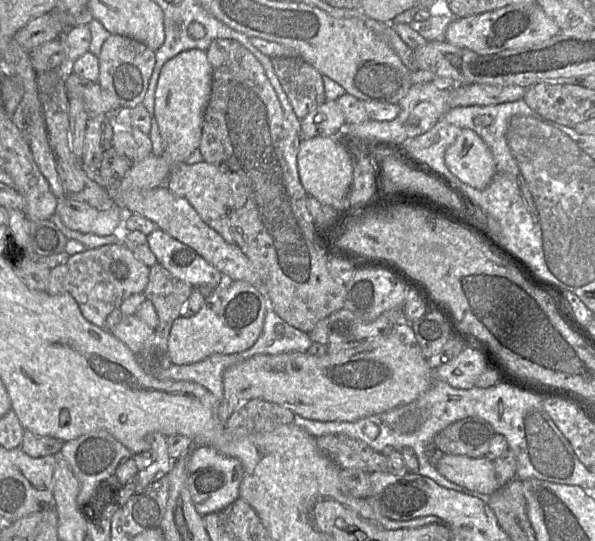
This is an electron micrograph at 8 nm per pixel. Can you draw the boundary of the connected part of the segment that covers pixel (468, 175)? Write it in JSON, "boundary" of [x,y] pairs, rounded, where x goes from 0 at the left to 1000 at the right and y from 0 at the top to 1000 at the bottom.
{"boundary":[[[776,238],[748,281],[755,316],[775,336],[815,349],[832,322],[829,285],[812,257],[792,238]]]}

